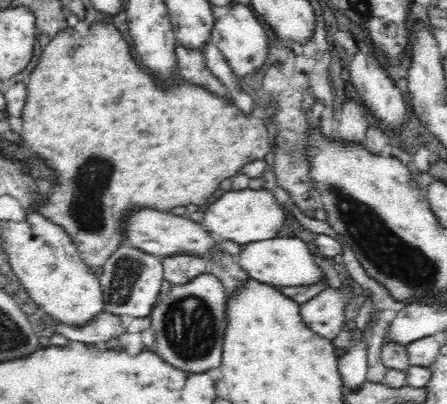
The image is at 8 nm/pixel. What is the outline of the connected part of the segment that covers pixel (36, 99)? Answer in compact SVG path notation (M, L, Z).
M96 19L92 25L88 26L86 35L80 35L80 31L76 31L74 27L66 26L57 31L52 41L46 45L42 56L38 60L38 65L32 74L28 83L28 99L26 99L26 107L19 120L19 128L22 136L24 136L24 145L28 146L30 152L36 152L40 156L44 156L58 172L60 172L60 185L58 189L50 189L50 197L42 210L48 218L58 219L74 238L74 242L78 244L78 250L81 251L81 260L86 262L92 268L99 270L100 266L106 261L107 257L112 255L115 247L124 243L121 233L119 233L119 219L121 215L132 206L146 206L158 208L158 210L169 211L173 207L186 206L193 203L196 205L204 204L218 189L219 183L223 179L232 177L236 172L246 165L246 163L255 159L263 159L268 155L270 147L273 144L273 137L270 137L270 129L277 125L277 116L280 111L280 102L276 96L272 94L264 94L258 91L260 99L253 103L251 110L242 110L236 100L230 95L218 94L216 91L210 90L208 86L200 83L192 83L186 79L174 79L170 83L158 83L156 75L152 75L150 71L142 69L134 55L132 55L132 47L130 43L124 39L122 31L116 27L116 23L108 21L108 19Z

